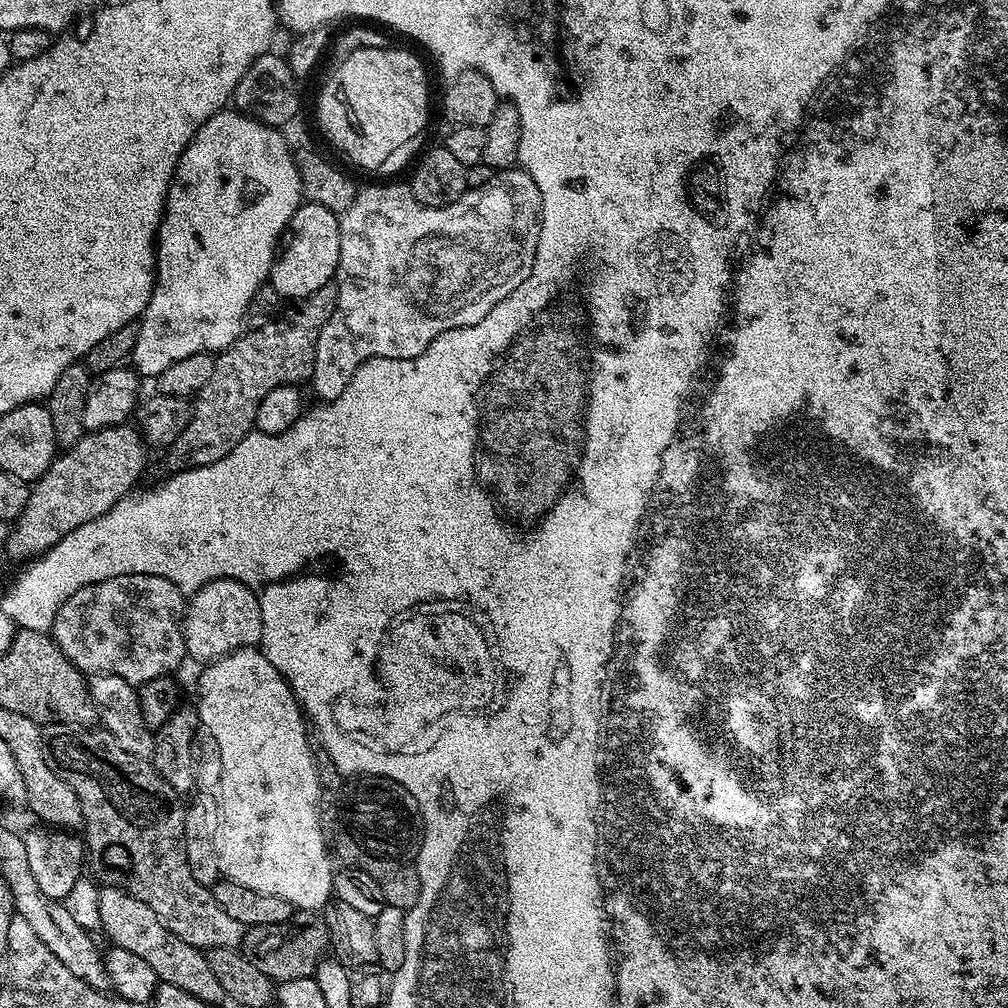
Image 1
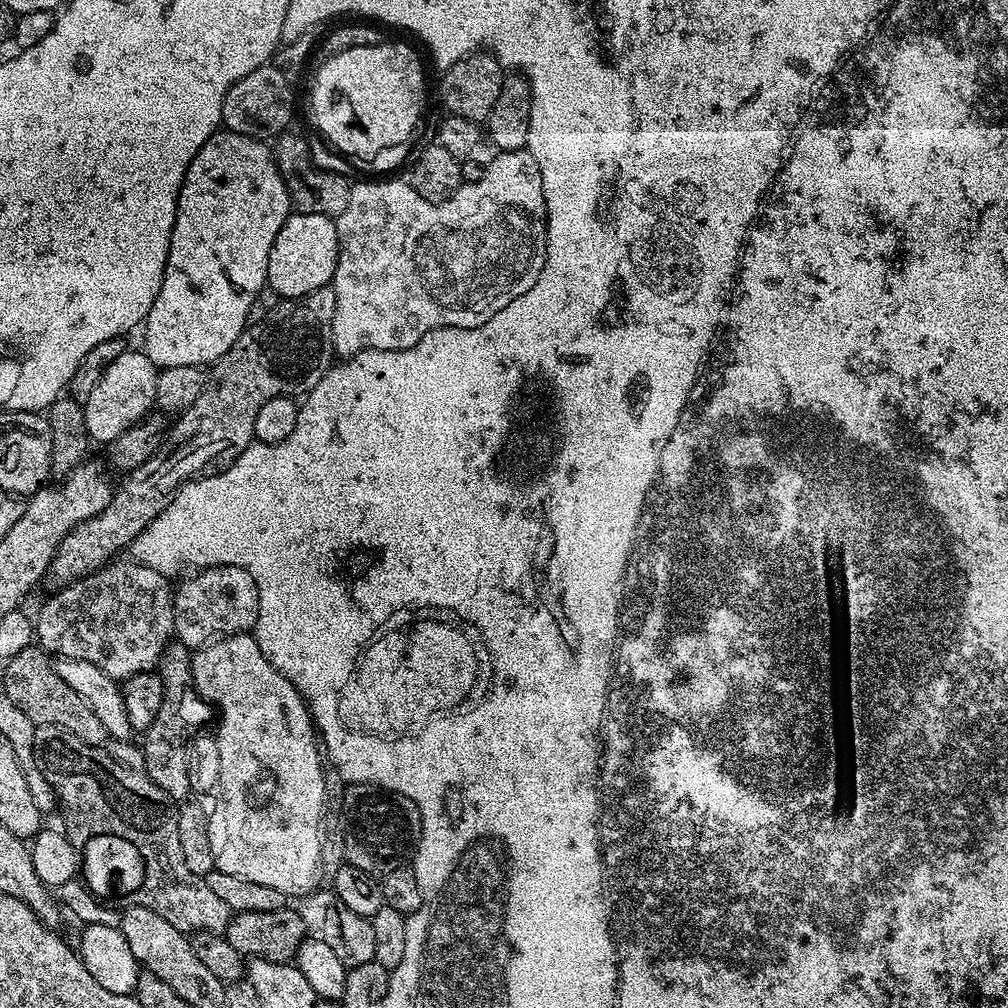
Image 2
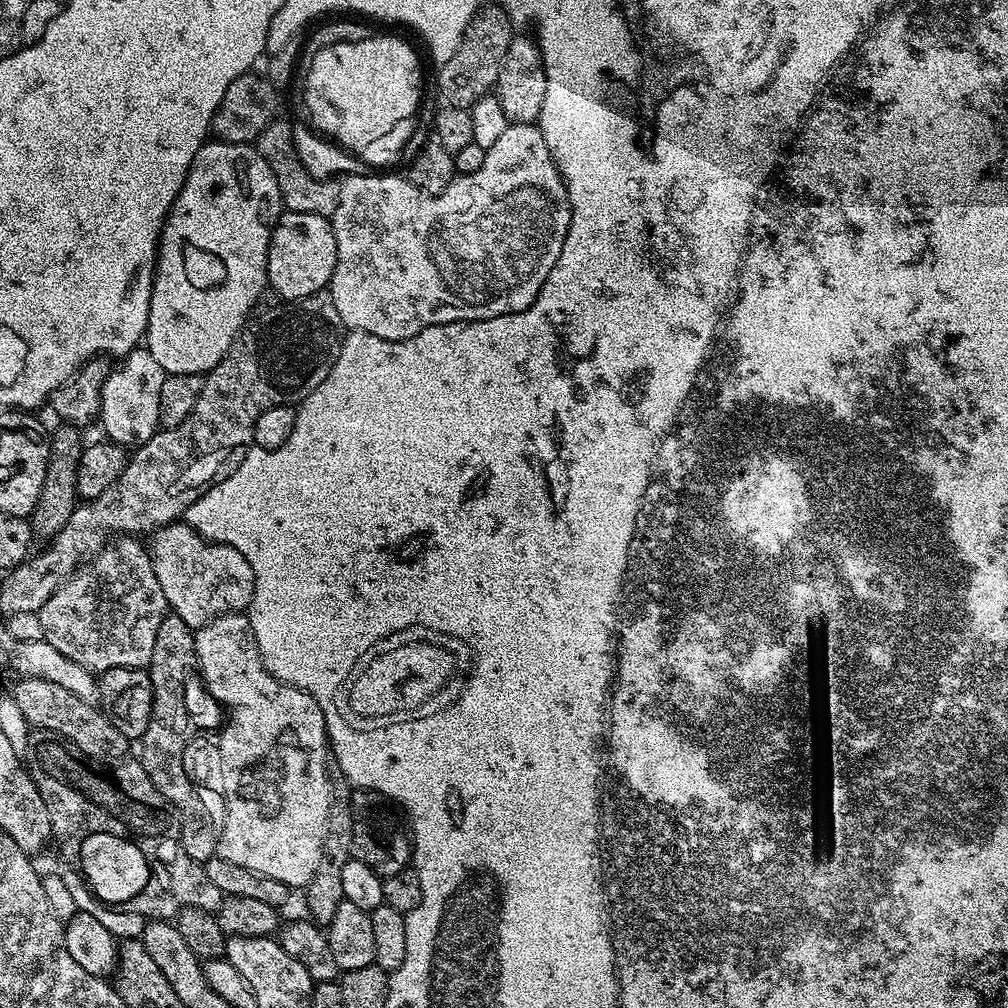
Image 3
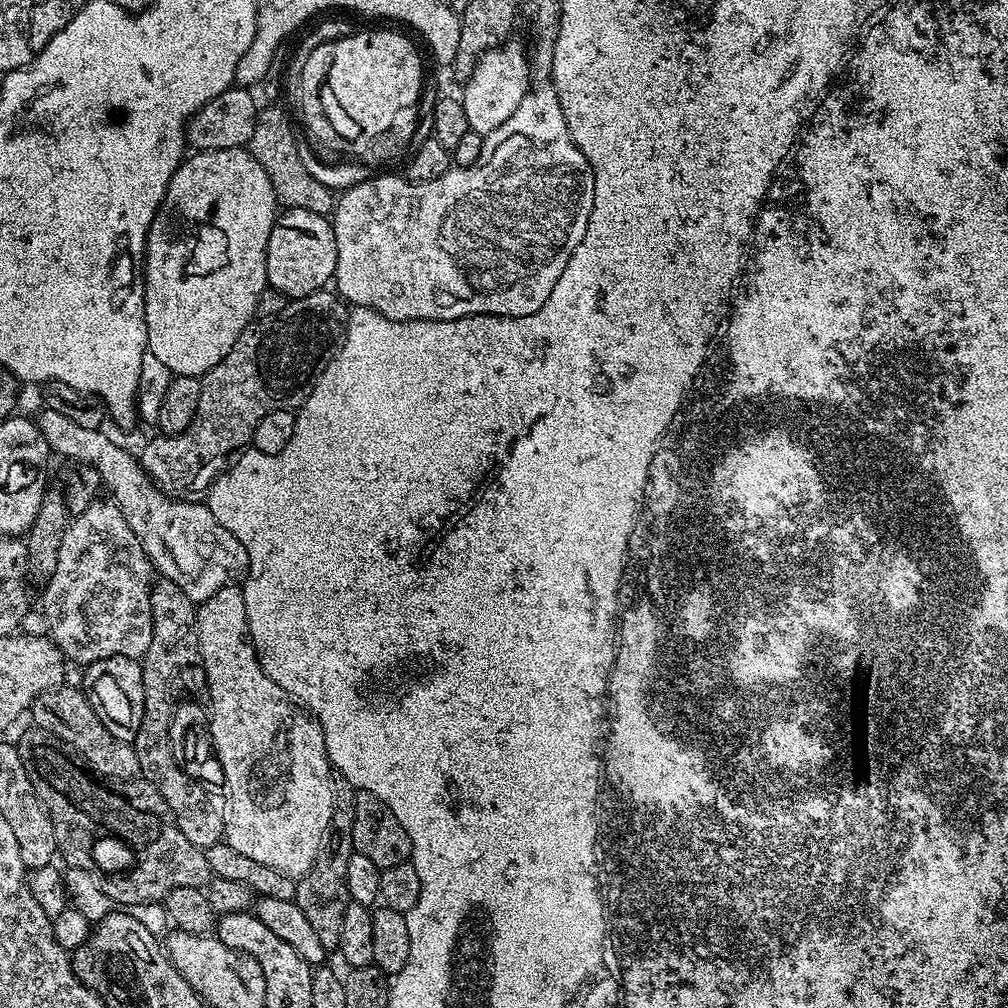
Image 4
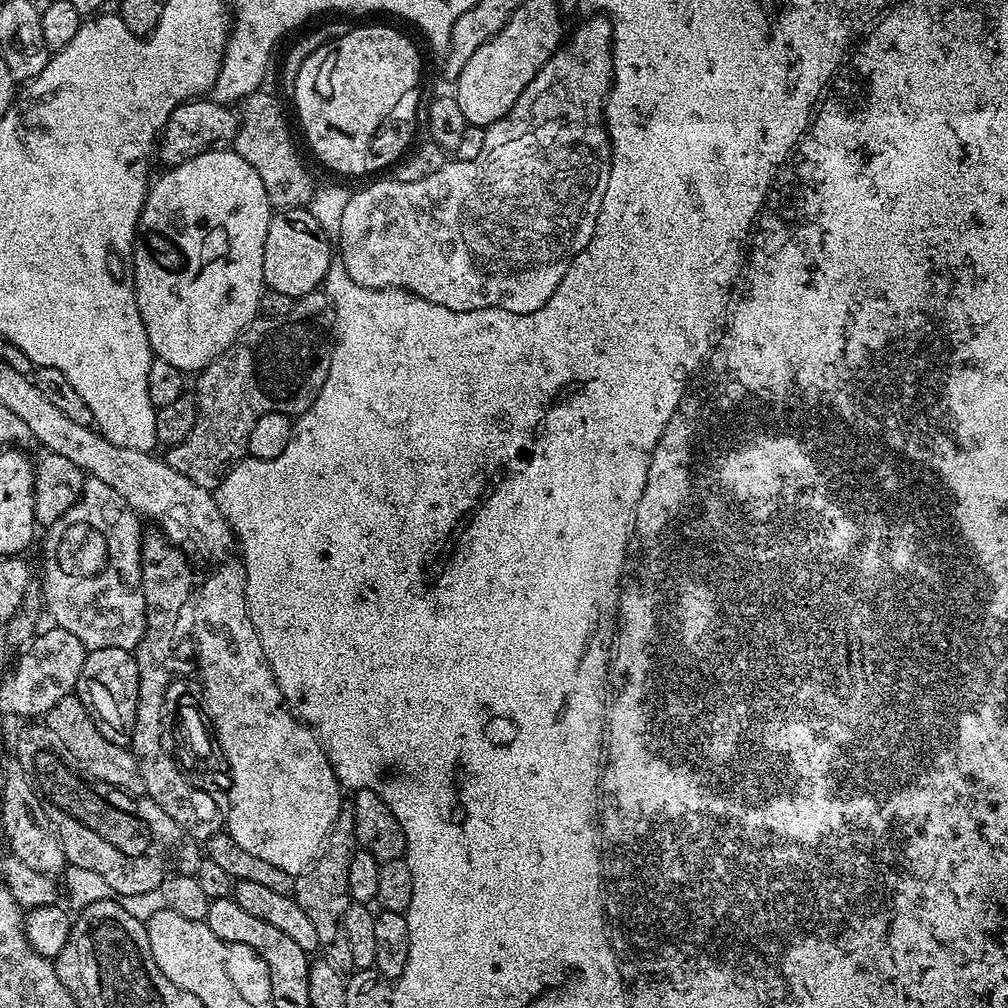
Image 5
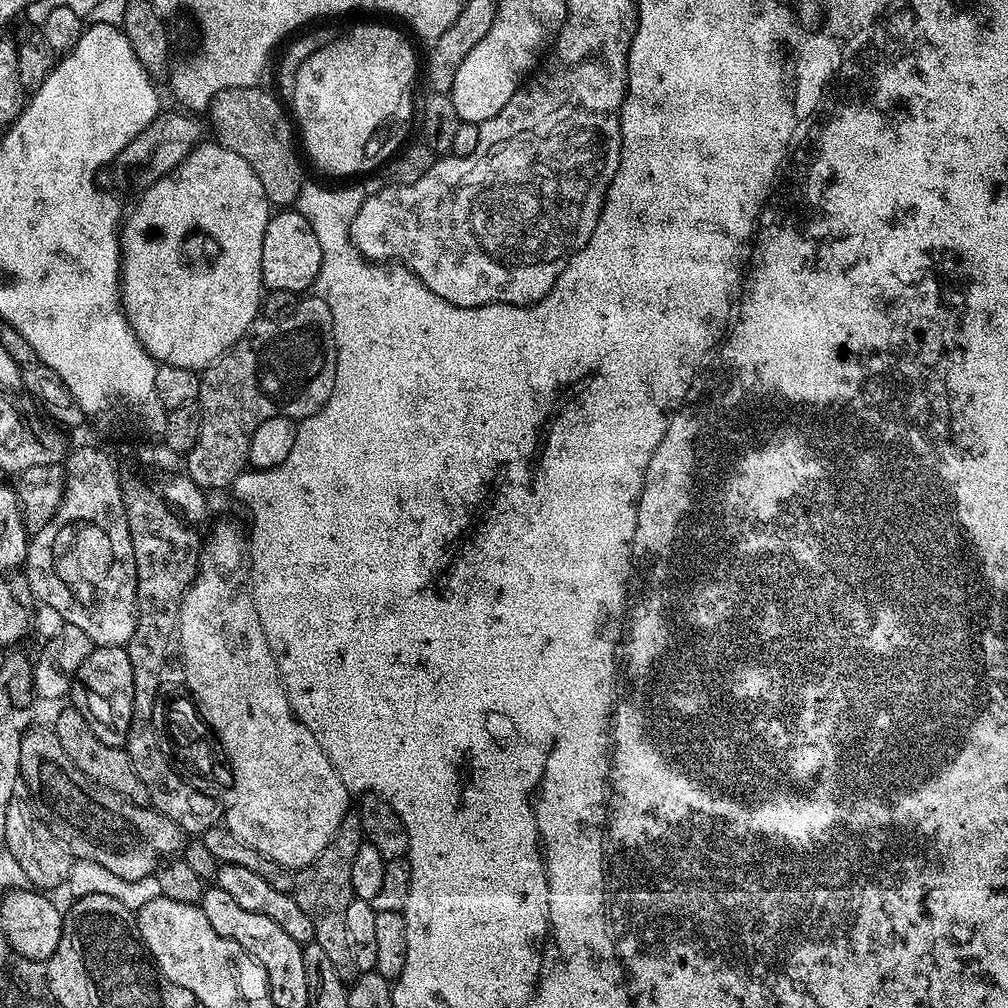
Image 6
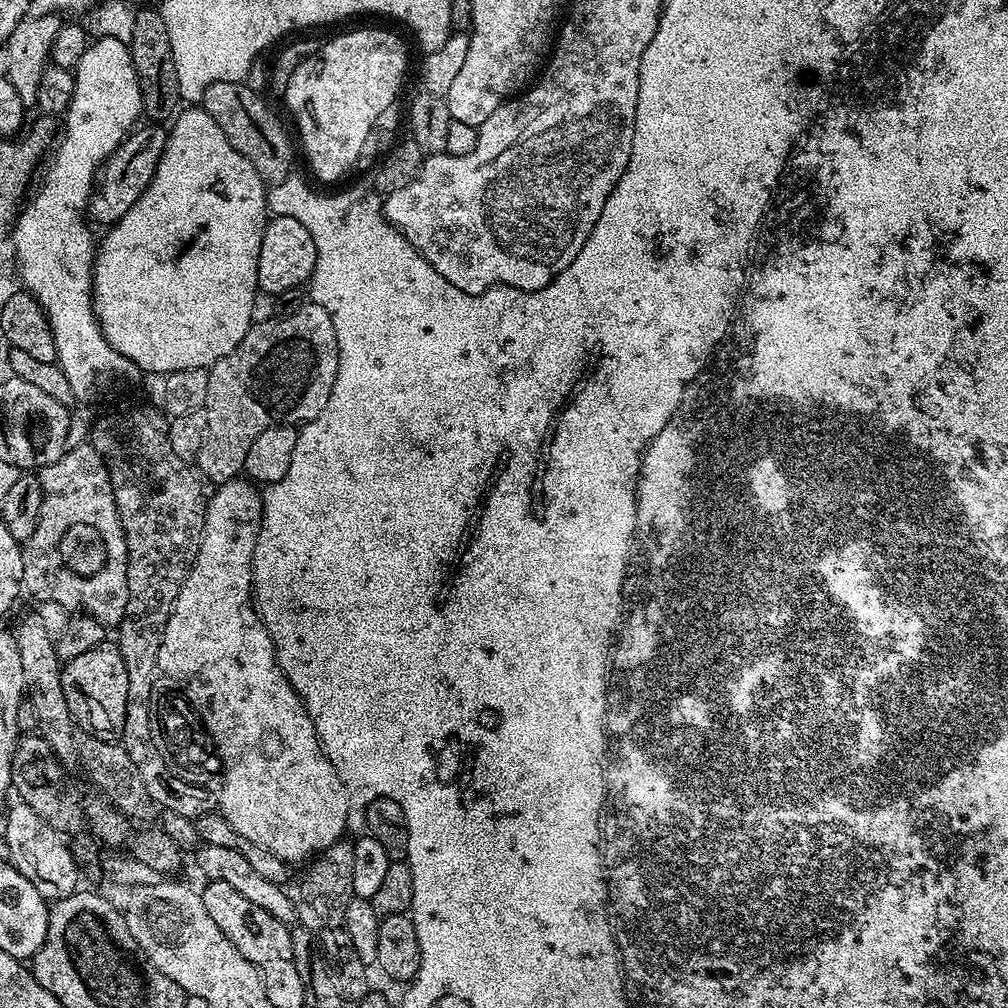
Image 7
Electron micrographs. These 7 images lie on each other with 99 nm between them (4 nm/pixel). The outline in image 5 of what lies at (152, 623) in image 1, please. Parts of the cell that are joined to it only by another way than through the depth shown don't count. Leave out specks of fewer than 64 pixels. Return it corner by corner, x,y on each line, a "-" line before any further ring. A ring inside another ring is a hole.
88,476
84,482
84,493
80,495
80,501
70,510
66,510
66,514
62,514
62,518
51,524
47,529
48,537
44,540
44,576
42,575
46,610
56,620
56,627
70,630
70,634
74,634
74,638
78,638
78,642
82,642
82,646
86,650
121,648
127,652
132,652
144,636
146,630
146,598
142,594
142,562
140,561
142,531
140,532
140,524
142,525
141,517
133,512
131,506
118,493
110,490
110,486
106,486
106,482
102,482
94,476

